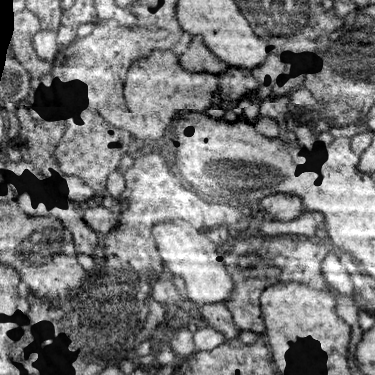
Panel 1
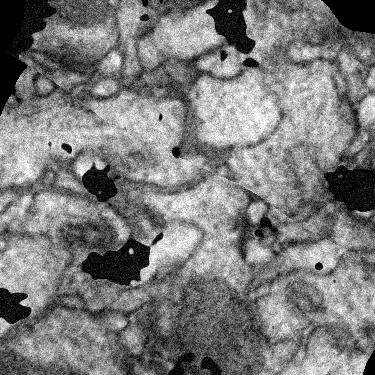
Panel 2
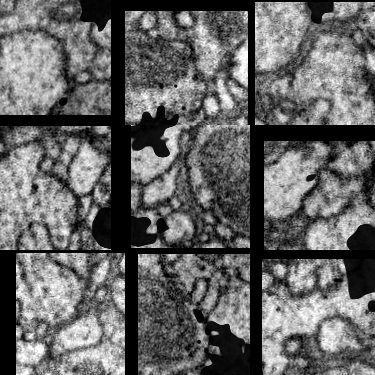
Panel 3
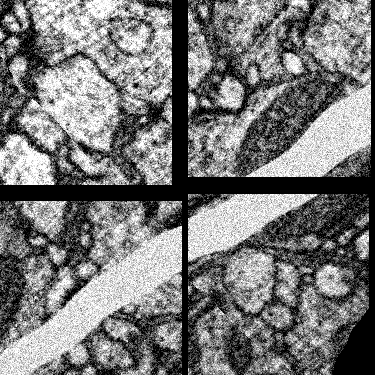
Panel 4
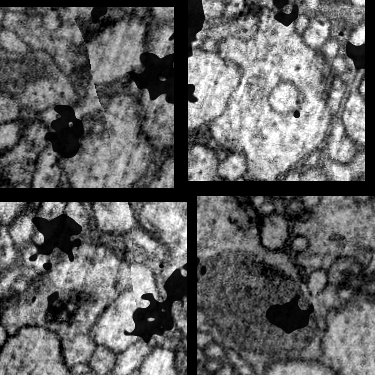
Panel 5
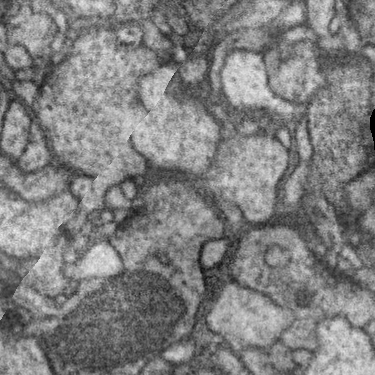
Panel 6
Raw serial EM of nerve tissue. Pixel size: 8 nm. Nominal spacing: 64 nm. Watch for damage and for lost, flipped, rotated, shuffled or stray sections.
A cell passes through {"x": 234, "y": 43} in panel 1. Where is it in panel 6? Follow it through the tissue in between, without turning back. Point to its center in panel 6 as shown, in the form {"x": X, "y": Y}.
{"x": 243, "y": 77}

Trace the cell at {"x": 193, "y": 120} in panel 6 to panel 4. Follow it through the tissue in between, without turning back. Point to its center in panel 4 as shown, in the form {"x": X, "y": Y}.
{"x": 78, "y": 99}

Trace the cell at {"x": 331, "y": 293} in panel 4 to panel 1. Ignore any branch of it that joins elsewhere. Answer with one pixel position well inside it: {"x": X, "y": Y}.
{"x": 182, "y": 346}

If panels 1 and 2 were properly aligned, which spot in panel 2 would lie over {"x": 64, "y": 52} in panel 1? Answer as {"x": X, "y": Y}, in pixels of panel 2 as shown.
{"x": 350, "y": 107}

